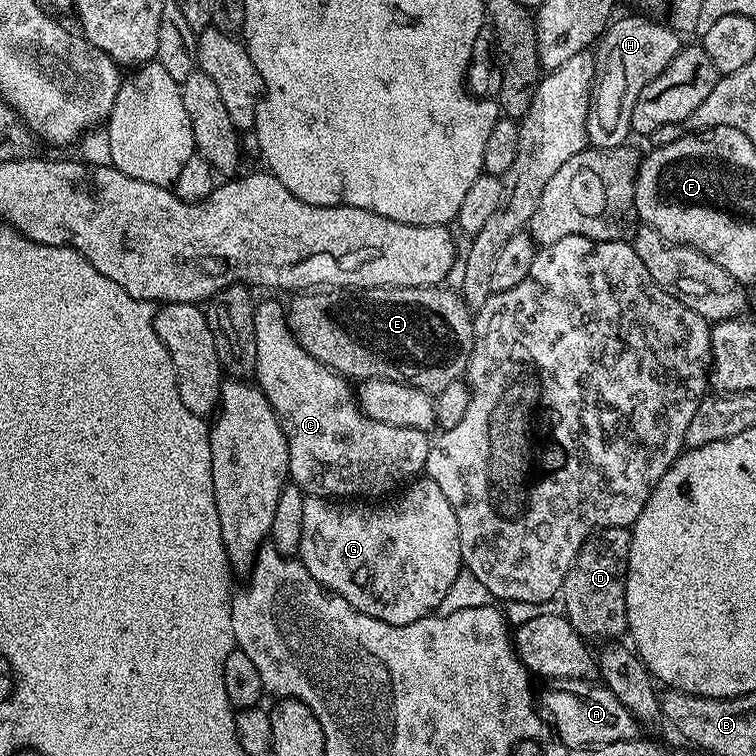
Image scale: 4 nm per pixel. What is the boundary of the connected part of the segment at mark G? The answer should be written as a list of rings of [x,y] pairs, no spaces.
[[[416,478],[400,494],[401,496],[397,500],[392,500],[389,504],[372,502],[369,503],[372,504],[369,508],[364,505],[367,504],[364,502],[341,502],[336,498],[305,495],[304,505],[302,506],[302,542],[298,553],[299,559],[304,561],[306,570],[310,570],[312,577],[322,587],[327,588],[332,595],[346,598],[346,602],[350,602],[350,606],[354,606],[362,614],[370,614],[370,618],[378,618],[382,622],[394,626],[406,626],[410,622],[418,622],[424,616],[433,615],[462,569],[460,543],[458,542],[458,518],[454,518],[454,509],[450,507],[450,502],[446,502],[446,494],[442,494],[438,482],[427,478]]]

